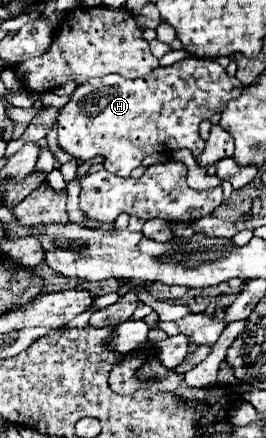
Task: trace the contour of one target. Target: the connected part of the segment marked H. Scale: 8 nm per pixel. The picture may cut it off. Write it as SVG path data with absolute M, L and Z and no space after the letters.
M185 58L171 66L159 66L147 76L141 78L123 78L117 74L109 74L103 78L91 78L89 82L75 88L71 100L59 112L59 136L57 144L61 150L71 154L73 158L87 162L95 156L103 156L103 166L107 172L115 176L129 176L133 168L141 164L141 160L155 152L165 150L179 150L189 148L193 156L203 150L205 142L199 136L199 124L209 120L213 114L225 110L227 102L237 98L243 92L243 84L229 76L215 60L201 60L201 58Z

